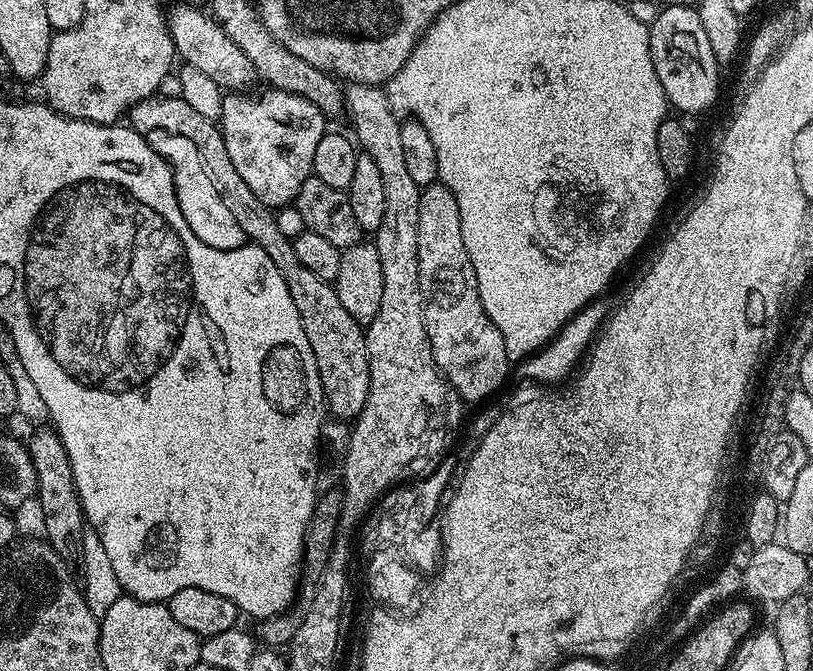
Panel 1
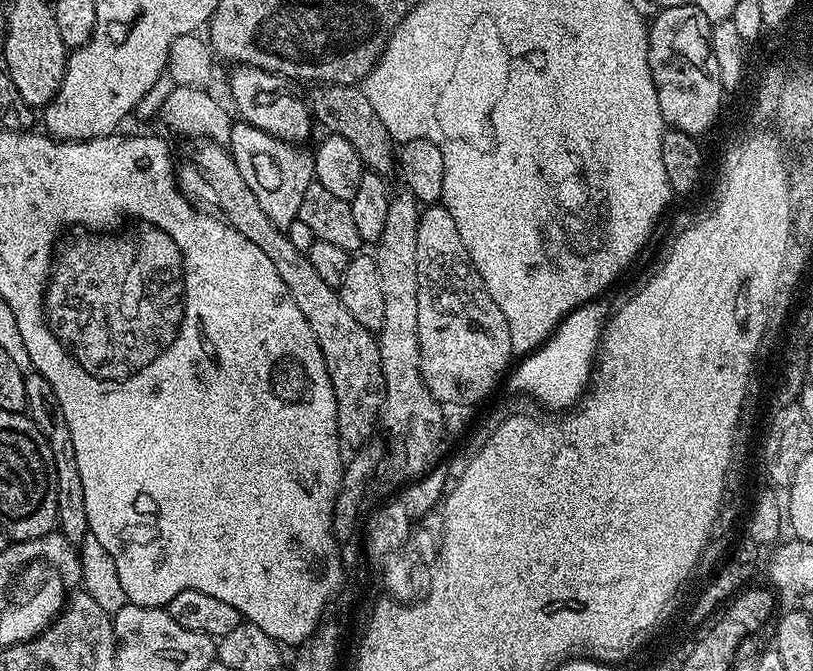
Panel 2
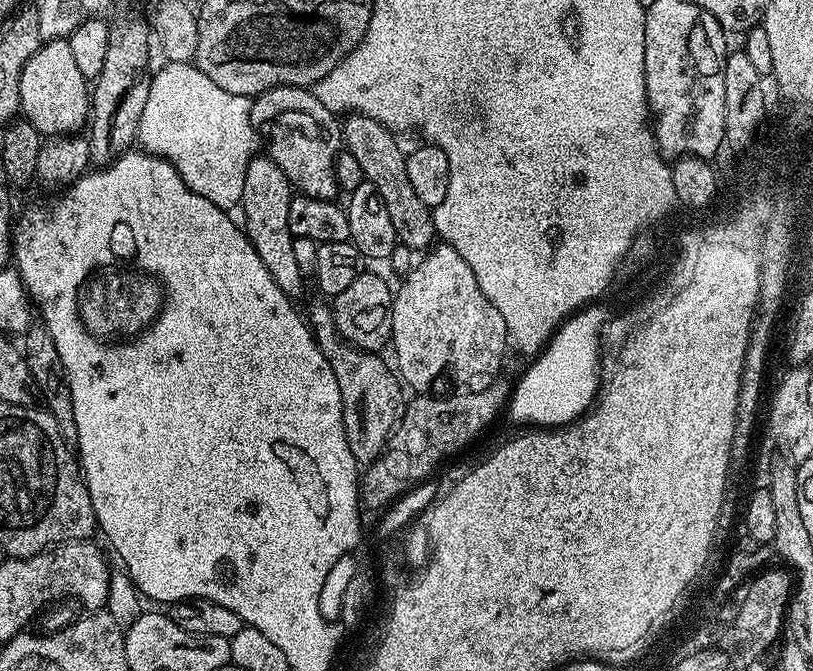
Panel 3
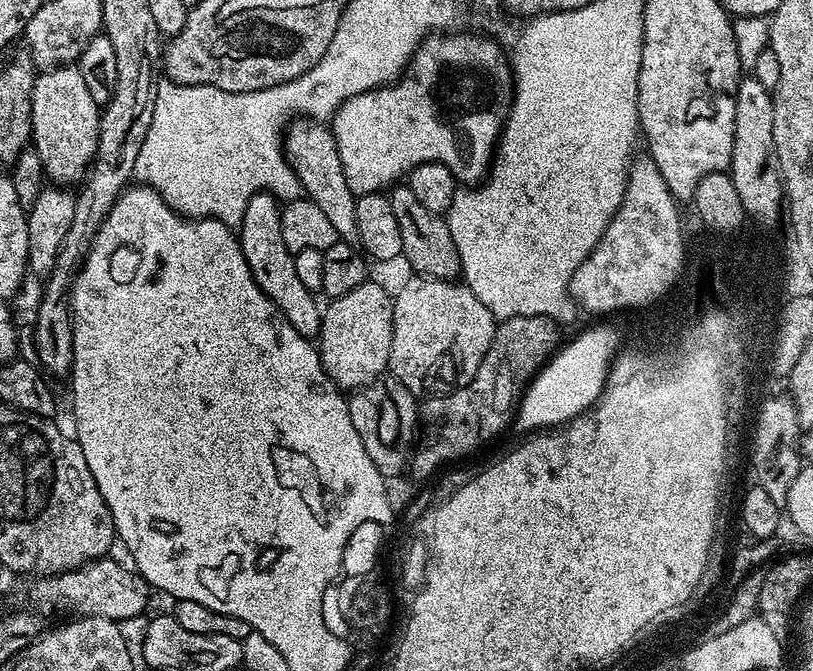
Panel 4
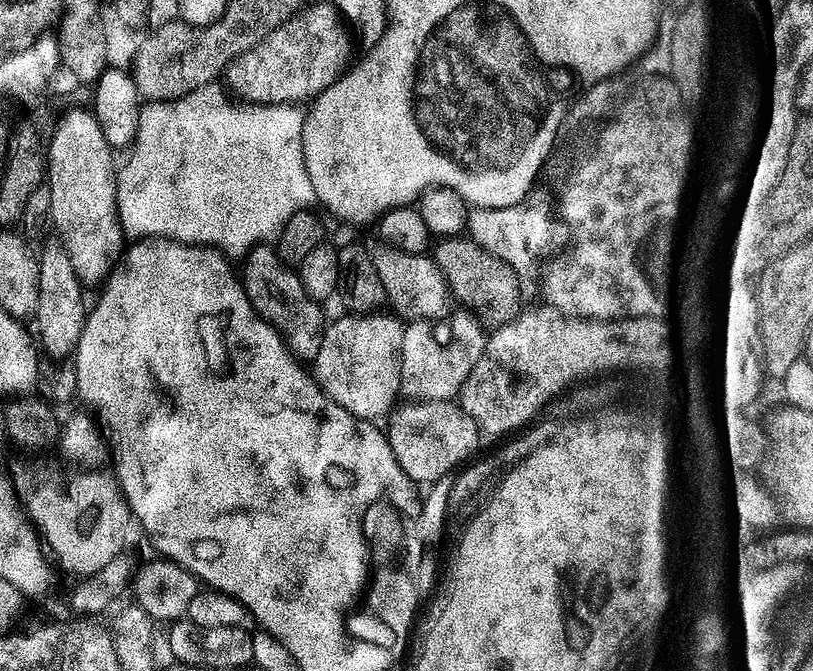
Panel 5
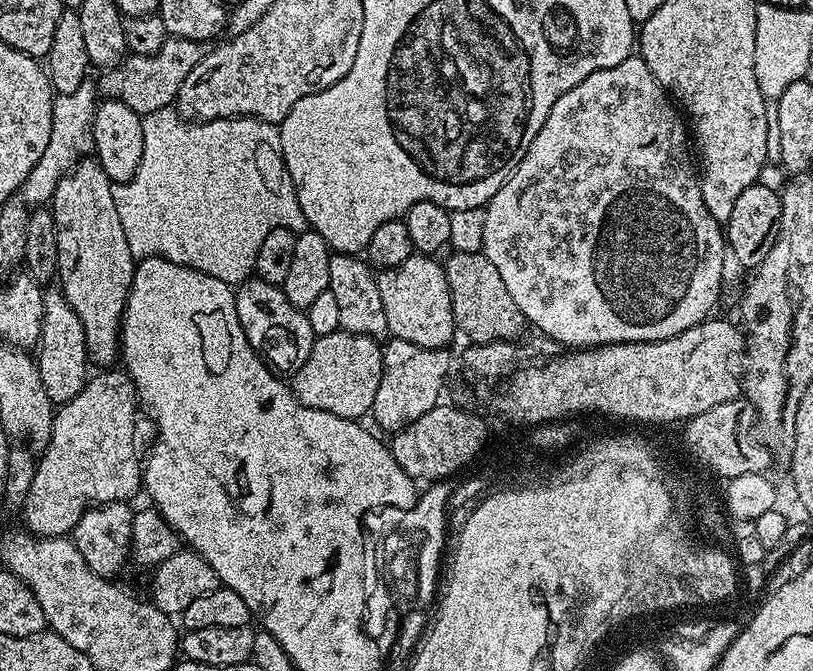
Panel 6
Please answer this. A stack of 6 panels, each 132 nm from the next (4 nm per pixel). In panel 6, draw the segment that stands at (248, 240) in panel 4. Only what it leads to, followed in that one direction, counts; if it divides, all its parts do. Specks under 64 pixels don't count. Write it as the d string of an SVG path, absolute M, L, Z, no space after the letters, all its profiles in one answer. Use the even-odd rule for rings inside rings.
M249 278L242 281L235 289L235 293L238 322L242 322L242 330L246 334L252 349L260 355L260 359L265 364L271 366L277 373L285 374L284 372L288 372L287 374L295 374L302 366L302 362L306 362L306 358L310 358L312 343L317 337L314 330L310 330L307 311L294 307L290 302L290 298L286 298L281 285L271 284L259 278Z

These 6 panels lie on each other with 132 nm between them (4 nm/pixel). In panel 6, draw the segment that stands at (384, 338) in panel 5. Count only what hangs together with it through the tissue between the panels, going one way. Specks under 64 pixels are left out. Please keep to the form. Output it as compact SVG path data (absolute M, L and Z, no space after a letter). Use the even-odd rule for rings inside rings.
M338 331L317 336L312 343L310 358L291 377L290 387L296 397L314 410L338 414L338 418L359 421L372 411L374 394L384 373L384 350L374 336L359 336L353 332Z

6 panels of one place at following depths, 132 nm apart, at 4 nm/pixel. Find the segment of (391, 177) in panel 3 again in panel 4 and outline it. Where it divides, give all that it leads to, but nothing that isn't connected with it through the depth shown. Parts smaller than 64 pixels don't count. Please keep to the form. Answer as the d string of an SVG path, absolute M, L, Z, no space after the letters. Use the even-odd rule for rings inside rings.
M407 186L393 187L388 201L394 209L394 218L398 218L398 230L402 230L403 259L408 260L409 266L413 268L411 271L421 276L433 276L436 280L456 280L461 275L460 259L458 258L458 246L454 246L454 238L450 238L447 219L441 213L426 210L426 206L418 202L414 190L410 190Z

